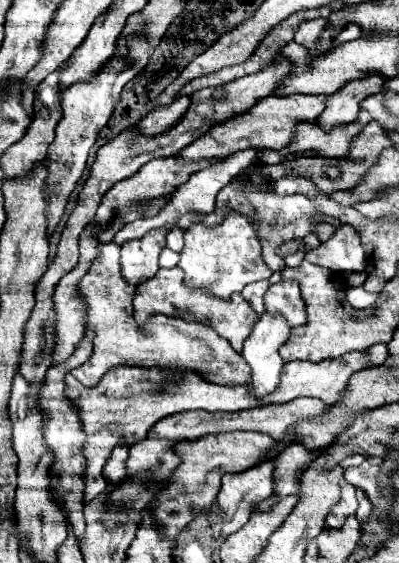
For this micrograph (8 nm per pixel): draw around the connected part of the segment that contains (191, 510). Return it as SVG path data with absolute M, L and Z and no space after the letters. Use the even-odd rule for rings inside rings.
M232 431L206 435L198 441L184 441L176 445L176 453L182 457L182 463L176 467L168 483L156 491L158 507L152 511L154 517L166 527L168 537L176 537L202 509L210 509L216 503L216 491L220 489L220 479L224 473L238 473L260 463L264 453L278 447L272 437L252 431Z

